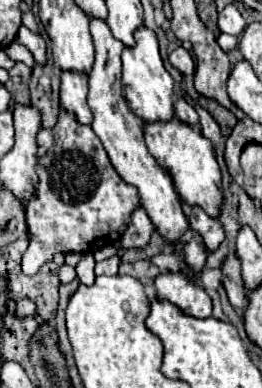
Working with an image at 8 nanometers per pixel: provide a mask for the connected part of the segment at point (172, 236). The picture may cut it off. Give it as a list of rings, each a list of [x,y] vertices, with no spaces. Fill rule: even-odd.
[[[91,19],[91,35],[95,43],[95,65],[93,65],[93,71],[89,73],[89,109],[93,111],[91,127],[95,135],[101,139],[111,159],[111,165],[115,167],[119,177],[125,183],[135,185],[139,189],[141,207],[151,217],[151,223],[157,229],[157,233],[167,243],[173,243],[177,251],[183,255],[183,261],[187,263],[187,267],[195,275],[199,275],[207,261],[207,249],[203,245],[203,239],[199,235],[191,237],[189,241],[181,239],[189,231],[189,221],[181,209],[181,201],[173,187],[171,175],[161,165],[157,165],[155,157],[147,151],[147,145],[143,139],[143,121],[137,115],[133,115],[133,111],[127,107],[125,97],[123,97],[123,87],[121,87],[123,45],[111,35],[107,23],[101,19]]]

